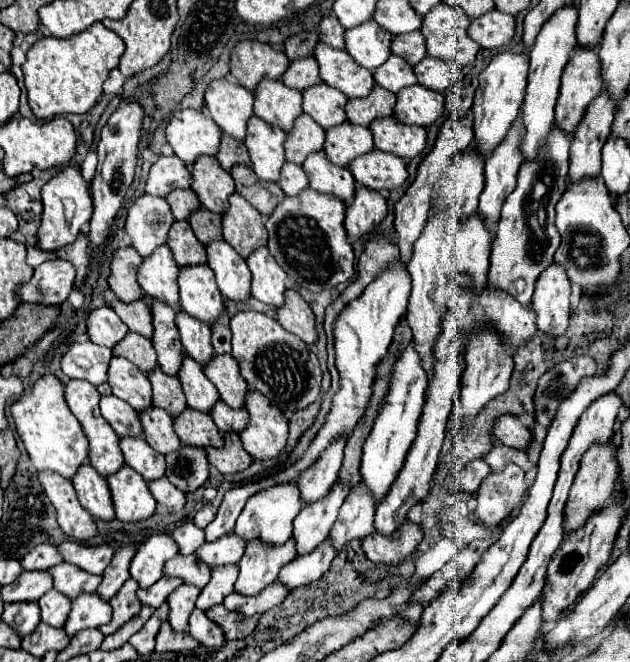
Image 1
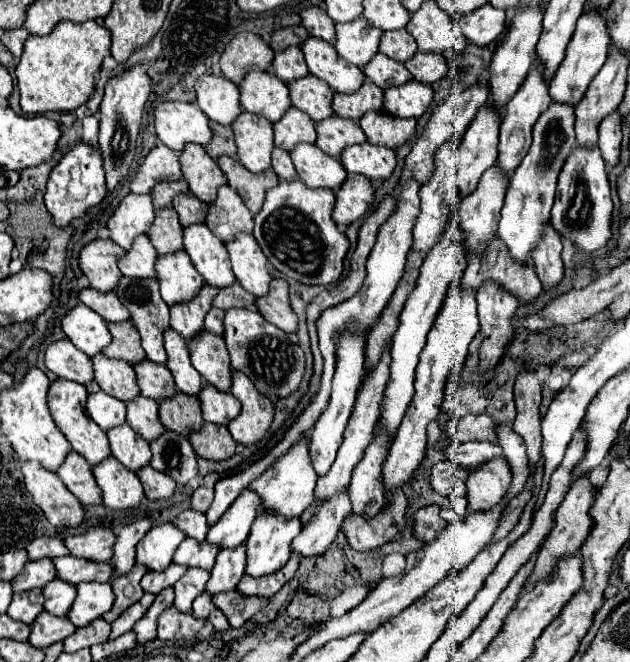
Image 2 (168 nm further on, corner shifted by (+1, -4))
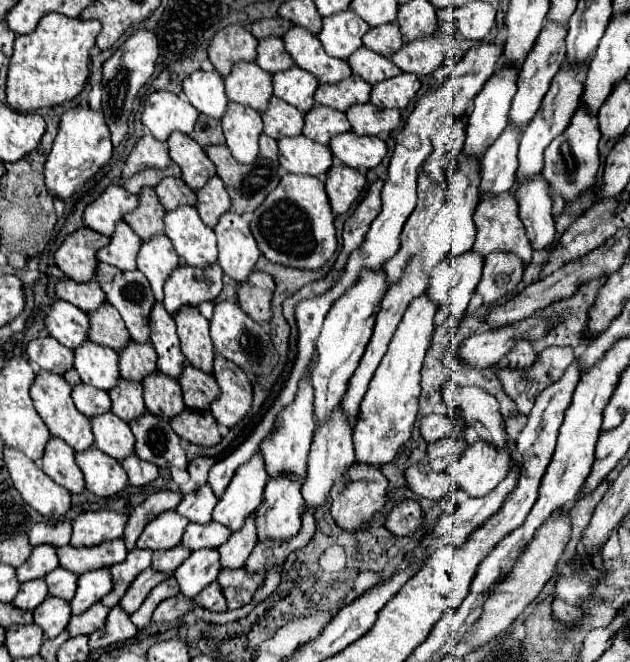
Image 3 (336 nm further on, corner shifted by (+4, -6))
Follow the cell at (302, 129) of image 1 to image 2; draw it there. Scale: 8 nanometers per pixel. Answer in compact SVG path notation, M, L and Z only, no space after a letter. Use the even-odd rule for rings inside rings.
M290 108L282 120L274 124L274 144L286 152L290 152L296 144L314 144L316 142L316 130L310 116L306 116L298 108Z

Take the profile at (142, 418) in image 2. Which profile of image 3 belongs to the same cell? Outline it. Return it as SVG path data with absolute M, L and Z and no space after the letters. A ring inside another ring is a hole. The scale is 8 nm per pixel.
M119 378L117 386L111 388L107 394L111 398L111 412L115 412L115 416L119 416L125 422L129 422L145 412L141 382L131 382L127 378Z

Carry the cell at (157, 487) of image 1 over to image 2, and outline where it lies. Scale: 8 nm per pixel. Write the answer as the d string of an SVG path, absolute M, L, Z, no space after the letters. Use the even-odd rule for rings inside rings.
M150 466L142 468L136 476L140 478L140 482L142 482L142 486L144 486L144 492L146 492L146 498L148 498L150 502L168 500L168 498L174 496L176 482L174 482L170 476L162 474L162 472L158 472L158 470L150 468Z

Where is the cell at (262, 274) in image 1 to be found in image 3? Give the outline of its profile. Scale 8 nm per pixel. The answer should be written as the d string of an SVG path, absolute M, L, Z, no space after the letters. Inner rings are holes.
M229 210L227 214L219 216L219 222L213 232L217 236L219 266L237 282L245 282L249 272L255 268L257 258L261 256L257 242L251 236L249 222Z

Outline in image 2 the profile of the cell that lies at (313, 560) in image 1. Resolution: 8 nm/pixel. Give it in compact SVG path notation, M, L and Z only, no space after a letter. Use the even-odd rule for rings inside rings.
M348 492L334 496L334 500L324 502L314 518L302 528L302 532L292 542L292 552L300 558L314 558L324 554L336 540L346 516L352 514Z

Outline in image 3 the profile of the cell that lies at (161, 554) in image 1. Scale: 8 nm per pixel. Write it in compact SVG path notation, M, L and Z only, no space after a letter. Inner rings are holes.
M167 510L145 526L143 534L137 540L137 546L151 550L169 550L181 542L185 526L187 518L179 516L177 510Z

